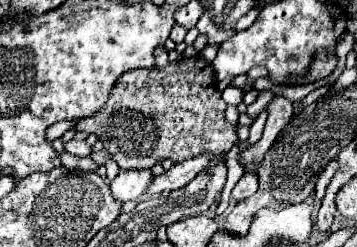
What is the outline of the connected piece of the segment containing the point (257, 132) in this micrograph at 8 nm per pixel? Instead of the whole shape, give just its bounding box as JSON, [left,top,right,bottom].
[241,110,267,150]

